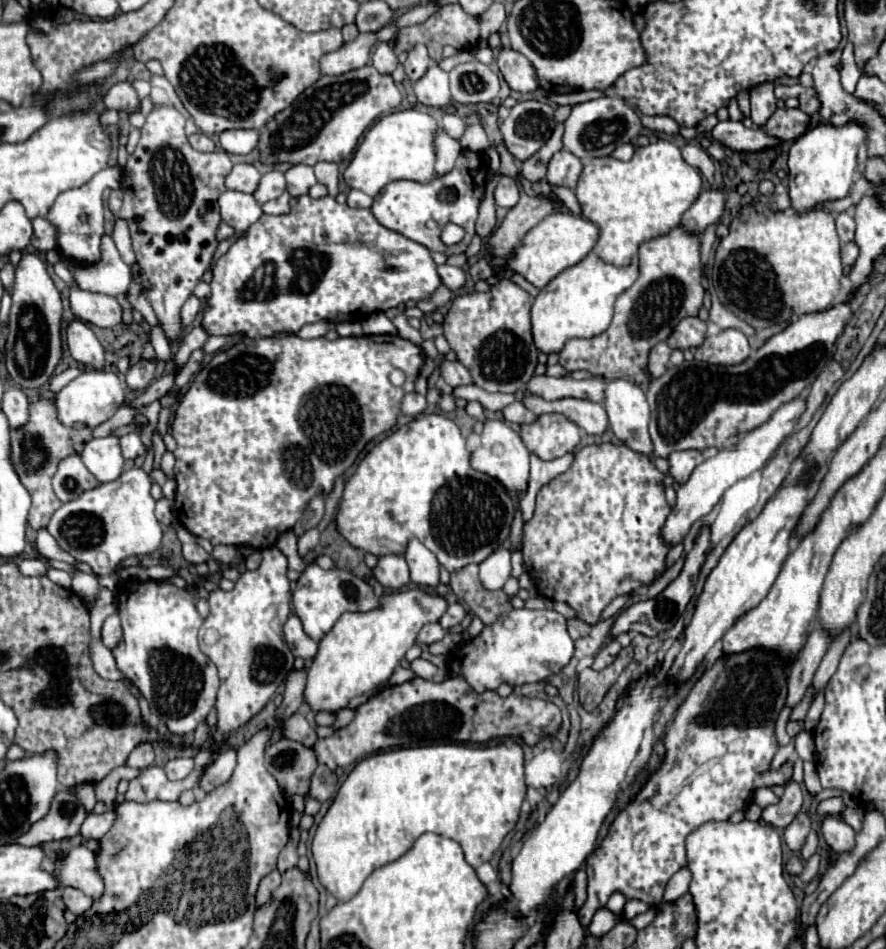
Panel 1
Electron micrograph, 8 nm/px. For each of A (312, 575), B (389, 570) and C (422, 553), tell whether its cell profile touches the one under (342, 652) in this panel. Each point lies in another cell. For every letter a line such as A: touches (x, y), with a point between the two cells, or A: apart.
A: touches (353, 612)
B: touches (402, 589)
C: touches (420, 587)

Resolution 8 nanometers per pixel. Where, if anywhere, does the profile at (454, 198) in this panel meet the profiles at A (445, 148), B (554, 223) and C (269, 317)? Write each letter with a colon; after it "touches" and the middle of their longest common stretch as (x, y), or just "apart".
A: touches (454, 166)
B: apart
C: touches (399, 232)

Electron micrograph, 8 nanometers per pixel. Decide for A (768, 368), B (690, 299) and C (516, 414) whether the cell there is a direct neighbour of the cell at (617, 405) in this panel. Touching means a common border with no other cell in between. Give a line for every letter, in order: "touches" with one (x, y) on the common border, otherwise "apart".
A: touches (648, 422)
B: touches (626, 380)
C: apart

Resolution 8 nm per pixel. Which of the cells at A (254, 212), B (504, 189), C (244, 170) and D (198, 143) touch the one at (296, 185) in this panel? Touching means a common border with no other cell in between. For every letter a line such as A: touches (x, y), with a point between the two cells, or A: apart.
A: apart
B: apart
C: apart
D: apart

